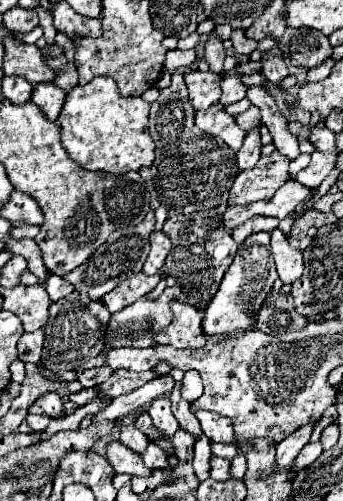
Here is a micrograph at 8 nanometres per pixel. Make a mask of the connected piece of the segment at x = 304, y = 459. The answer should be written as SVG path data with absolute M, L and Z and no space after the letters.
M320 442L306 444L306 446L300 450L300 454L296 456L296 460L294 460L294 474L296 474L300 468L306 468L308 464L312 464L320 454L322 454L322 444L320 444Z

